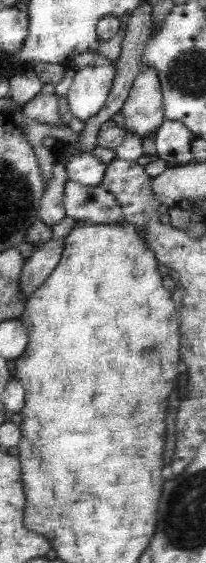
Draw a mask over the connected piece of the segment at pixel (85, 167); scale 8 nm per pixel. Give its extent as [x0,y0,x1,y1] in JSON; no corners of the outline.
[66,152,107,187]

